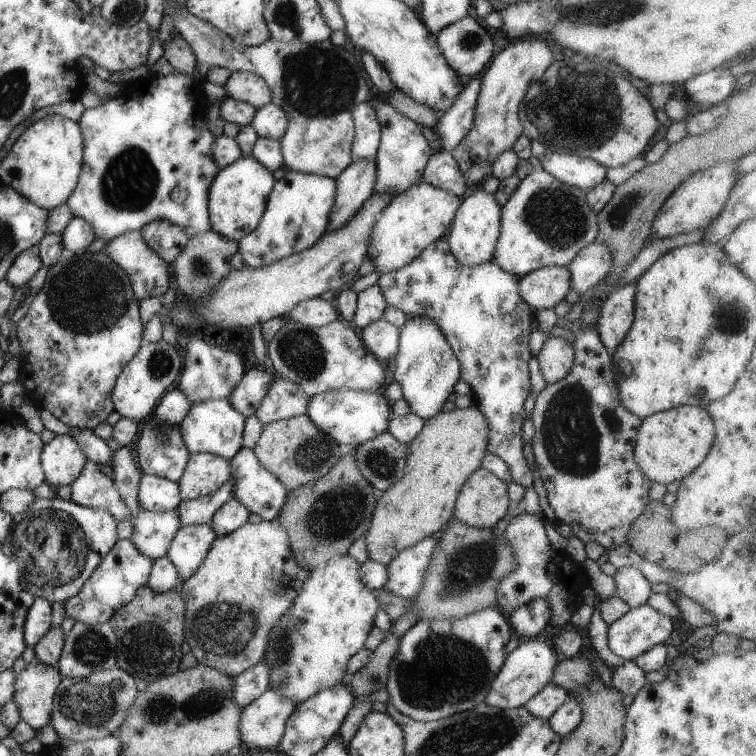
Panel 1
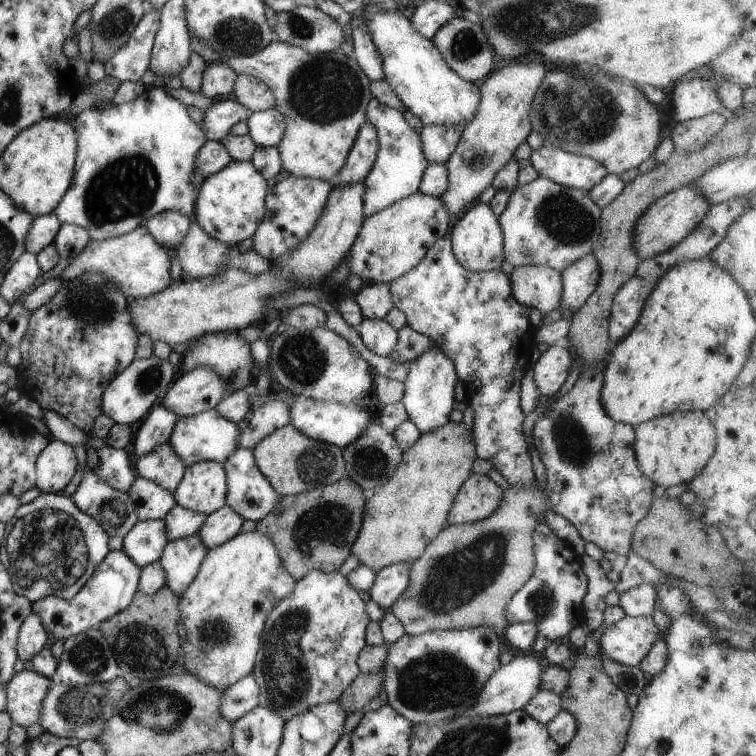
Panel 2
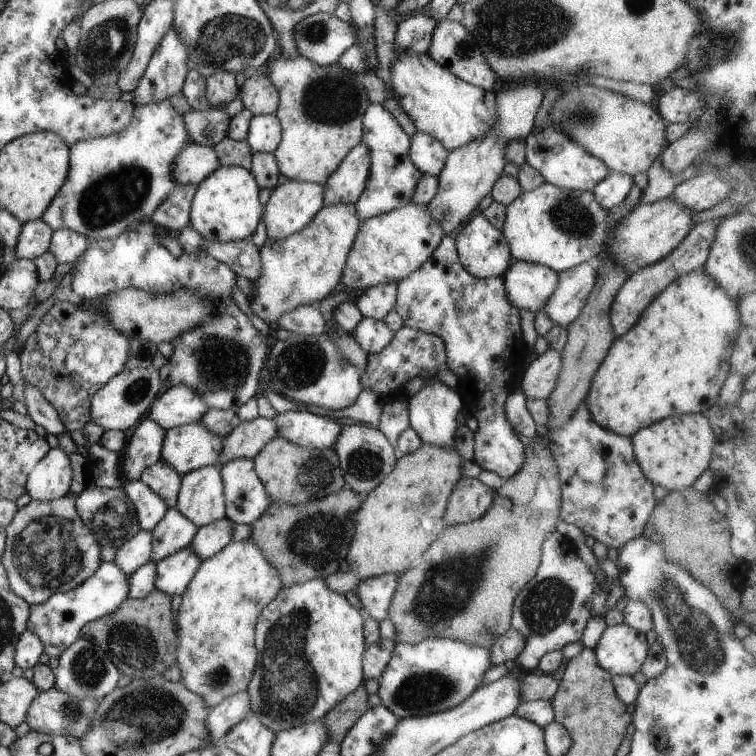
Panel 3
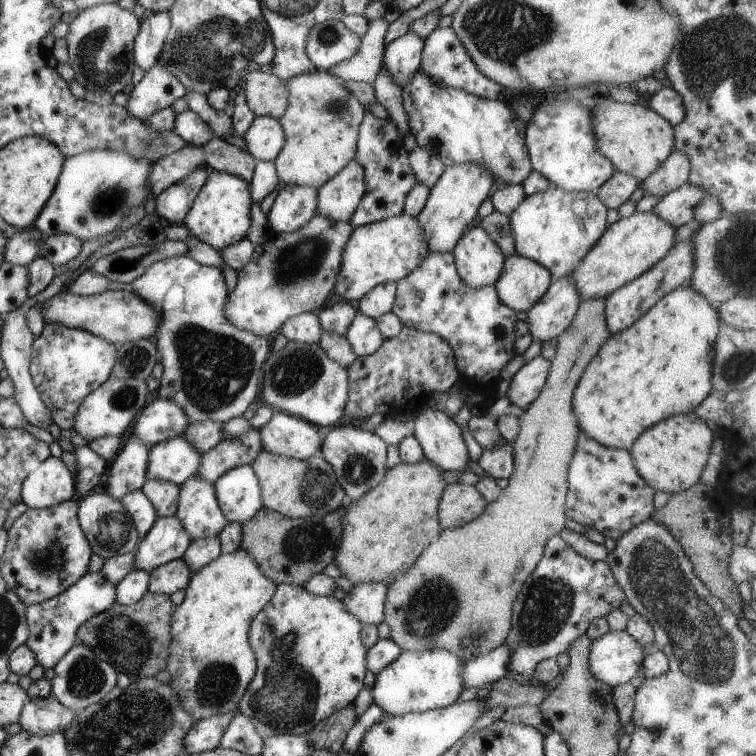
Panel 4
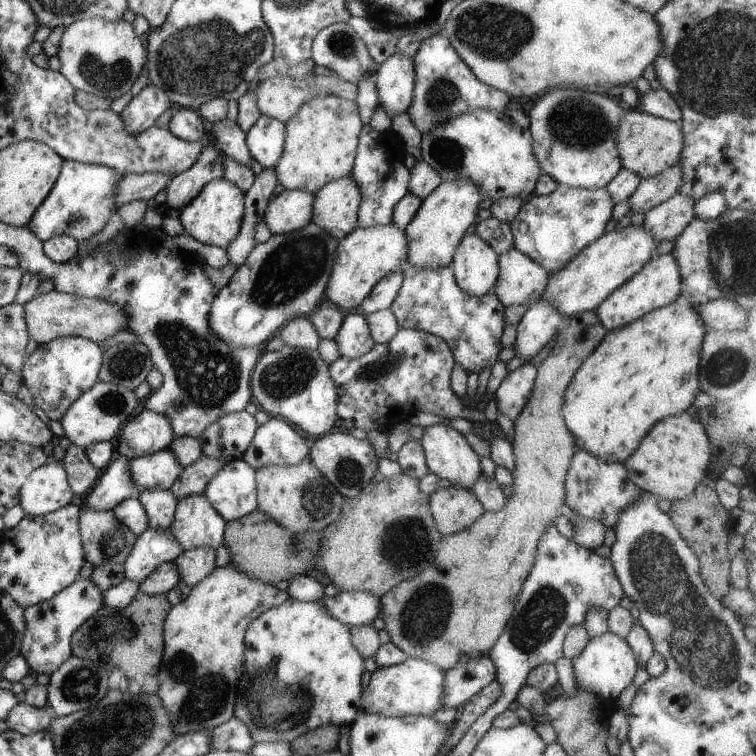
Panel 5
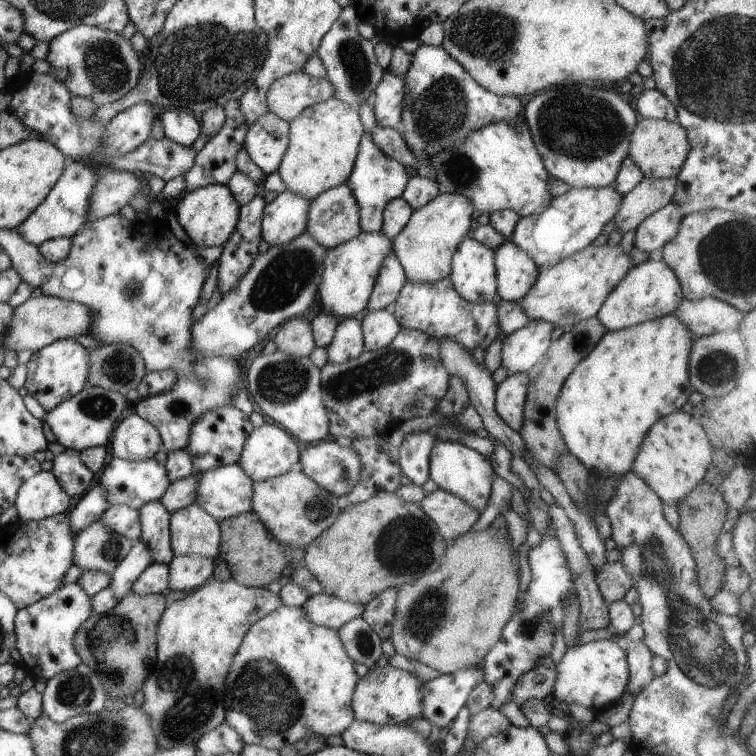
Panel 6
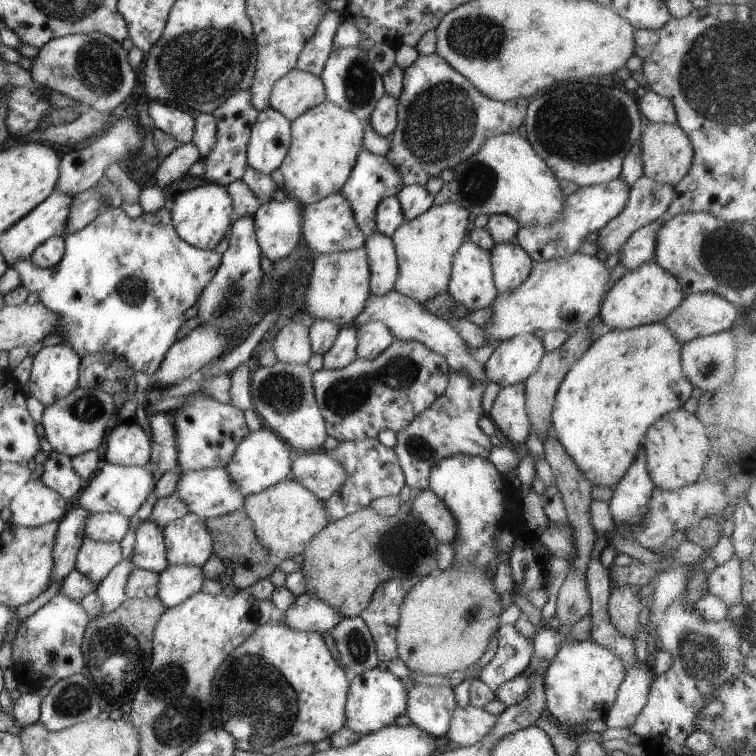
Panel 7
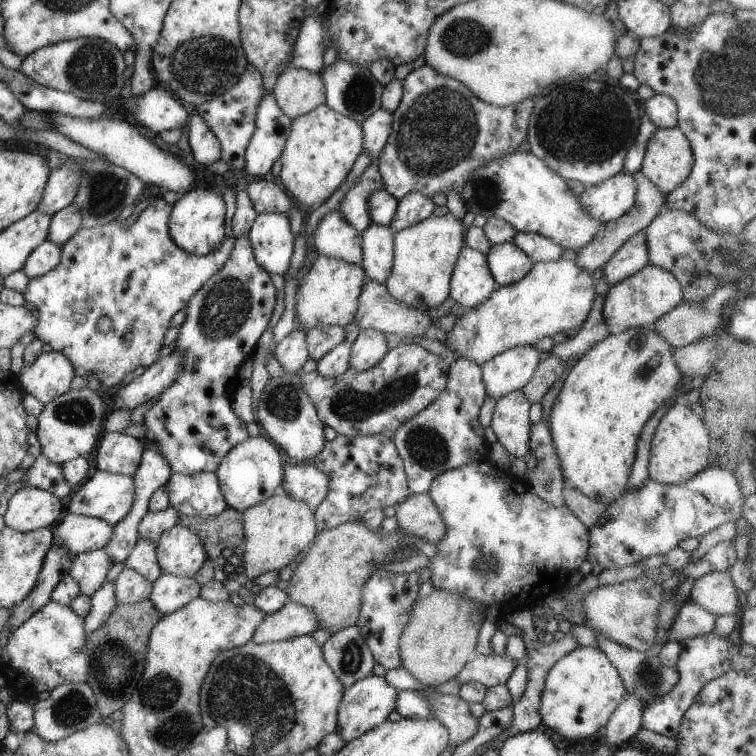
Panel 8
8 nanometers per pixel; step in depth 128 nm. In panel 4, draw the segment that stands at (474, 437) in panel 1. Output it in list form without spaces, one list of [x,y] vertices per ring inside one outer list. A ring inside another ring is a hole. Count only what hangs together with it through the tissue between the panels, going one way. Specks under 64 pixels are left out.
[[[426,458],[413,465],[401,462],[389,469],[380,484],[343,506],[345,511],[341,518],[342,538],[339,540],[339,548],[332,563],[341,570],[341,582],[346,587],[366,582],[389,586],[416,562],[422,551],[438,539],[442,532],[438,509],[442,491],[447,486],[441,475],[444,471]]]

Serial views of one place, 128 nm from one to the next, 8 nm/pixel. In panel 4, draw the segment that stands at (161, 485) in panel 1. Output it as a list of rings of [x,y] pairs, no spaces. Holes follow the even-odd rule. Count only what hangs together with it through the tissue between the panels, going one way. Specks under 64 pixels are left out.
[[[142,489],[125,494],[121,501],[130,513],[131,521],[135,524],[139,538],[142,540],[158,518],[154,505]]]

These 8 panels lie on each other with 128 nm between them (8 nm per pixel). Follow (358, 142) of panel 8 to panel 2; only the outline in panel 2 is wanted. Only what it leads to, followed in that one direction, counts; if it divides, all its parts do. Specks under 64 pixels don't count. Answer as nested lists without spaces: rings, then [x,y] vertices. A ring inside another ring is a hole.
[[[191,38],[194,51],[205,58],[207,64],[226,63],[237,74],[246,73],[261,80],[275,94],[275,109],[284,116],[286,128],[284,136],[277,146],[281,154],[283,168],[295,177],[310,177],[313,179],[332,180],[343,167],[346,157],[358,136],[360,128],[366,121],[367,106],[373,98],[371,95],[371,80],[364,74],[354,56],[346,56],[341,48],[325,55],[312,55],[303,48],[280,41],[272,41],[266,48],[251,55],[232,56],[223,62],[218,60],[218,52],[210,45]]]

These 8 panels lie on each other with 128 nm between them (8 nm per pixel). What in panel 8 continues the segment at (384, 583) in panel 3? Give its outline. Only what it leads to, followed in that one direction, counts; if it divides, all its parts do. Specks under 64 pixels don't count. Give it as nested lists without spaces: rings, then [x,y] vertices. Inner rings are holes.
[[[290,601],[276,612],[266,615],[252,635],[256,644],[283,641],[308,635],[319,628],[317,616],[301,604]]]

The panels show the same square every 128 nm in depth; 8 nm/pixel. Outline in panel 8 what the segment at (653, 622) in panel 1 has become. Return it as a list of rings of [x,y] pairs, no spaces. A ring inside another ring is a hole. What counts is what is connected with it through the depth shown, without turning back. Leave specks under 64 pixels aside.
[[[577,646],[572,652],[557,660],[548,671],[540,695],[539,713],[543,724],[577,747],[582,740],[599,732],[611,719],[612,713],[625,697],[625,686],[620,673],[598,647]]]

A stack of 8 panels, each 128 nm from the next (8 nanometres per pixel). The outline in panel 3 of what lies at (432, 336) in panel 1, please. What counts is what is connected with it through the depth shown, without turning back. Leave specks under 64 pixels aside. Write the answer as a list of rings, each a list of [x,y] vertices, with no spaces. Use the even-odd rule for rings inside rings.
[[[439,380],[426,381],[426,386],[416,395],[407,395],[409,402],[409,421],[423,443],[433,444],[435,447],[454,447],[454,438],[458,428],[458,414],[464,407],[464,401],[456,388],[450,388]]]

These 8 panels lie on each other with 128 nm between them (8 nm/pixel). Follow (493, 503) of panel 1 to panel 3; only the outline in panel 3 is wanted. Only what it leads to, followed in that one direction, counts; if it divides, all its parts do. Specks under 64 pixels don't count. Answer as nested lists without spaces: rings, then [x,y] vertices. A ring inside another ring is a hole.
[[[462,477],[450,493],[443,514],[446,527],[469,523],[484,516],[496,495],[497,491],[480,482],[477,478]]]

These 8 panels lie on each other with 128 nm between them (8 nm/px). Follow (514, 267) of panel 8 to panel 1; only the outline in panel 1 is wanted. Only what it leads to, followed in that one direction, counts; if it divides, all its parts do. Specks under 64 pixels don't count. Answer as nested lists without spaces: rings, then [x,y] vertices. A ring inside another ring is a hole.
[[[546,266],[519,278],[518,290],[526,304],[536,310],[554,309],[567,298],[570,270],[567,266]]]

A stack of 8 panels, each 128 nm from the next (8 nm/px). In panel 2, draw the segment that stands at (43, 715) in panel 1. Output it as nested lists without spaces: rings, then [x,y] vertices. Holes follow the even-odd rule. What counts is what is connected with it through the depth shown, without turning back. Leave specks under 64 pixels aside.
[[[26,668],[14,673],[5,684],[7,692],[5,710],[14,725],[26,728],[34,722],[39,722],[42,701],[54,680]]]

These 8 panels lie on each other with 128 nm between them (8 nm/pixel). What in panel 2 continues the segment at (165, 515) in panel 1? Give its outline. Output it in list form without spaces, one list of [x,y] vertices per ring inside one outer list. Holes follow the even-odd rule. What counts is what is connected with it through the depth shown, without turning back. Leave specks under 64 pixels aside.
[[[164,519],[138,521],[123,538],[123,551],[136,566],[142,568],[159,561],[167,540]]]

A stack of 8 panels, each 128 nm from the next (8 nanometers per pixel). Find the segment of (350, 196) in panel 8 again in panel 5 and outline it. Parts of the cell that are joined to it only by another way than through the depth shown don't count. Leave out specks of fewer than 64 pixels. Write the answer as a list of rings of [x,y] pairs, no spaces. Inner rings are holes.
[[[370,123],[363,125],[351,176],[360,187],[361,203],[357,212],[360,227],[389,225],[397,202],[409,192],[411,172],[404,165],[406,152],[393,131],[376,132]]]

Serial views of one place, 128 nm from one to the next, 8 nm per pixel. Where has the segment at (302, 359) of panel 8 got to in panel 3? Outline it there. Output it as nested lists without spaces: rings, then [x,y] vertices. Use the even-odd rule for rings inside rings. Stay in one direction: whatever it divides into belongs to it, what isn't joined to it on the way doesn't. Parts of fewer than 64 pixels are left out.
[[[300,305],[282,315],[276,322],[280,329],[302,336],[322,335],[326,321],[317,305]]]

